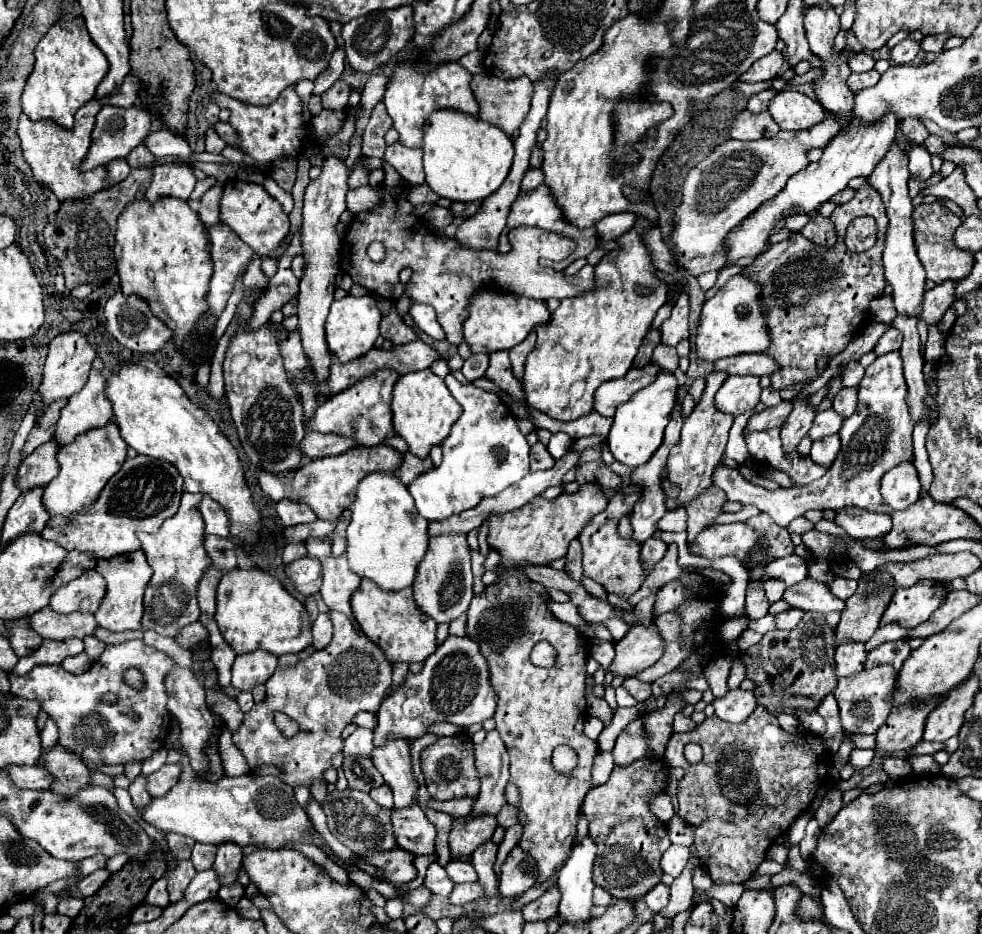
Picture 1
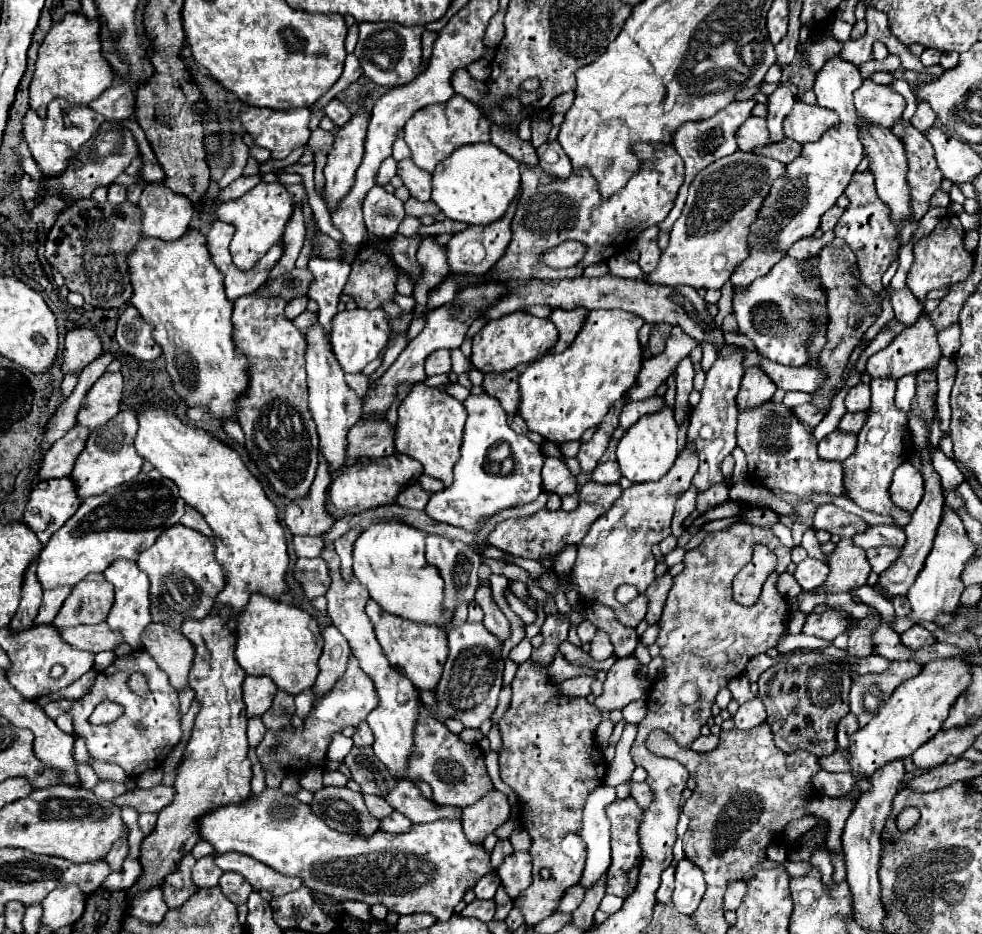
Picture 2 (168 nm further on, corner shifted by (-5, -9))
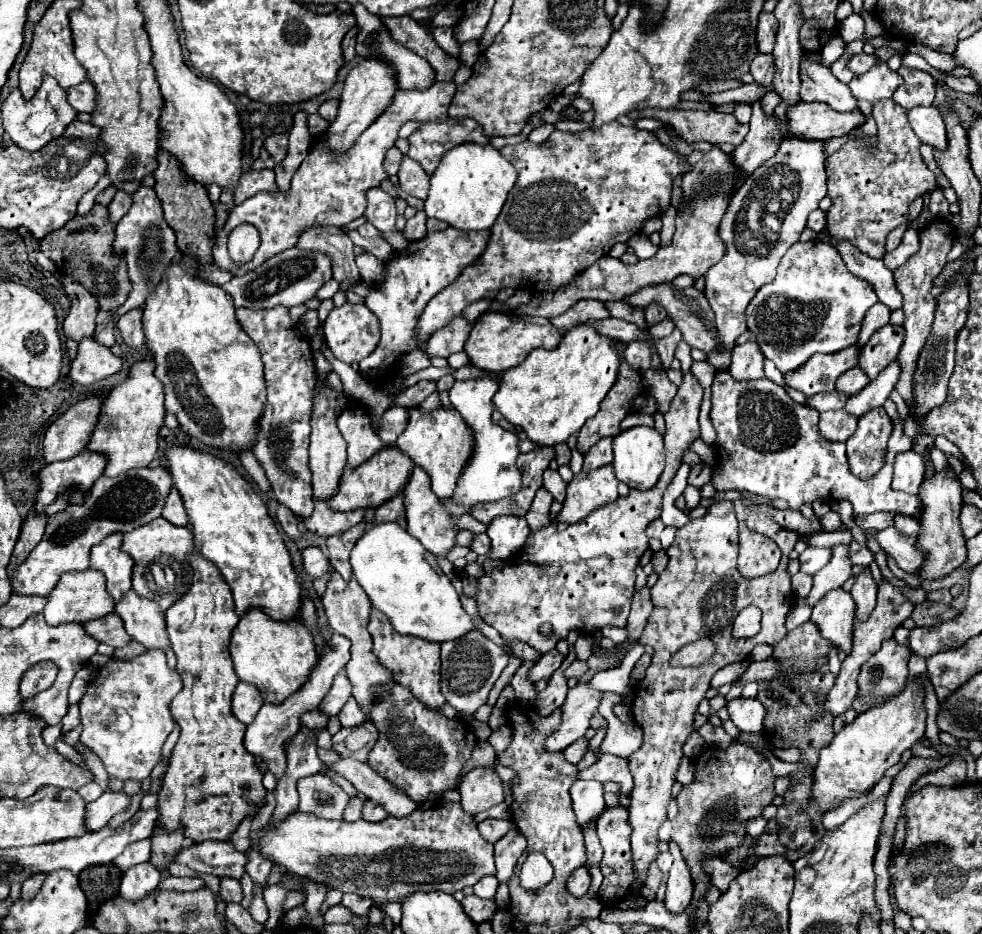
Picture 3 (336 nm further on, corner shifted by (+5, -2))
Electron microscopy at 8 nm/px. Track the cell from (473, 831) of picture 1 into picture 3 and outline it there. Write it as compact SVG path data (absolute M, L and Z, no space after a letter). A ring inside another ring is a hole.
M486 768L470 770L462 778L458 792L460 792L460 804L464 812L468 812L470 816L486 812L492 806L504 802L502 780L494 770L486 770Z

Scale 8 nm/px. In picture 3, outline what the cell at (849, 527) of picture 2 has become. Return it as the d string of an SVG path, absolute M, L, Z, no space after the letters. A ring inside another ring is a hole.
M878 512L878 514L870 514L870 516L854 516L854 522L858 528L864 530L864 534L868 534L872 530L882 530L882 528L890 526L894 522L894 514Z

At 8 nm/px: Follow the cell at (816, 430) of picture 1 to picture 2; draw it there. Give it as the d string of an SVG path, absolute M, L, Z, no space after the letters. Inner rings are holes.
M858 411L858 413L846 413L840 421L840 429L844 431L850 431L850 433L858 433L862 429L862 425L866 423L866 417L868 417L868 411Z

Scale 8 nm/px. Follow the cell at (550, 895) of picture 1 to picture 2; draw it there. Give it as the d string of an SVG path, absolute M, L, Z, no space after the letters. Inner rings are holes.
M582 885L570 887L570 889L566 891L566 895L562 897L562 903L560 903L558 911L562 911L562 913L572 913L572 911L576 911L578 905L582 903L582 899L584 899L584 893L586 893L586 889L584 889Z

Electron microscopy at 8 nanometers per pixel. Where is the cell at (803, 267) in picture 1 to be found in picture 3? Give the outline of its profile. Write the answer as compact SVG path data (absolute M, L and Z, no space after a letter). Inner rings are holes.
M880 100L874 104L872 116L878 124L878 146L872 152L850 140L826 160L828 196L832 198L826 220L828 232L834 238L854 244L870 258L882 258L886 236L896 226L908 224L912 200L934 190L936 176L922 160L920 140L914 136L904 108L894 100Z

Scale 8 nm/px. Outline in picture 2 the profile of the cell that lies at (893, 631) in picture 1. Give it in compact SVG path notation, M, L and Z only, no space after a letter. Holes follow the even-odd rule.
M914 625L906 633L902 633L900 637L902 637L902 643L906 647L910 647L910 649L922 649L922 647L928 647L928 645L936 643L936 639L932 637L932 633L926 631L926 629L922 629L920 625Z

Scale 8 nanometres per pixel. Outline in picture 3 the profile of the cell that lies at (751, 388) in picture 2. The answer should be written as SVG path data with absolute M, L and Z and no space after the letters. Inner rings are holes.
M754 340L740 344L732 350L732 364L728 372L734 380L758 380L764 378L764 356Z

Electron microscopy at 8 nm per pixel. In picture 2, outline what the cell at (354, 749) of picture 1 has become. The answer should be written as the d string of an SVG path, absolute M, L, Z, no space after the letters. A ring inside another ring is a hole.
M362 721L362 723L356 727L354 735L352 735L354 745L372 745L372 739L374 739L374 737L372 737L372 731L370 731L368 723Z

